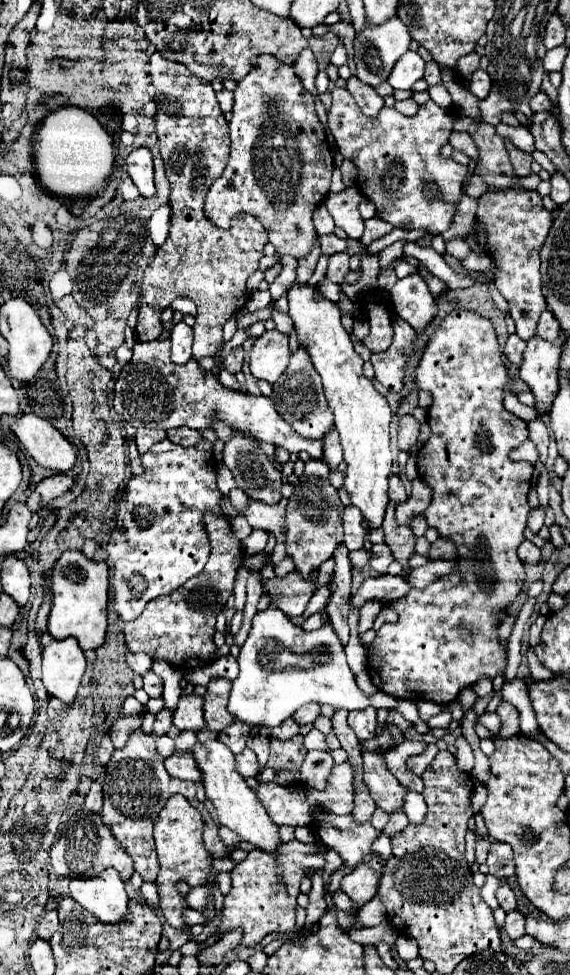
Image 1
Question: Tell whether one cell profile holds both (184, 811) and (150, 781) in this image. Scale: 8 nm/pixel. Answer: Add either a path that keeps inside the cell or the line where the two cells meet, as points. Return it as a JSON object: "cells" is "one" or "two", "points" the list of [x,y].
{"cells":"two","points":[[155,822],[158,814],[173,795],[184,795],[190,801],[190,804],[200,811],[203,823],[205,824],[204,831]]}

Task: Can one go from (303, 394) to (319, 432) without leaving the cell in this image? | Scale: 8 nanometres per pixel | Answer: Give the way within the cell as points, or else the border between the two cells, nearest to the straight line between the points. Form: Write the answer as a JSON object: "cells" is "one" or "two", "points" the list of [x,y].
{"cells":"one","points":[[317,417]]}

